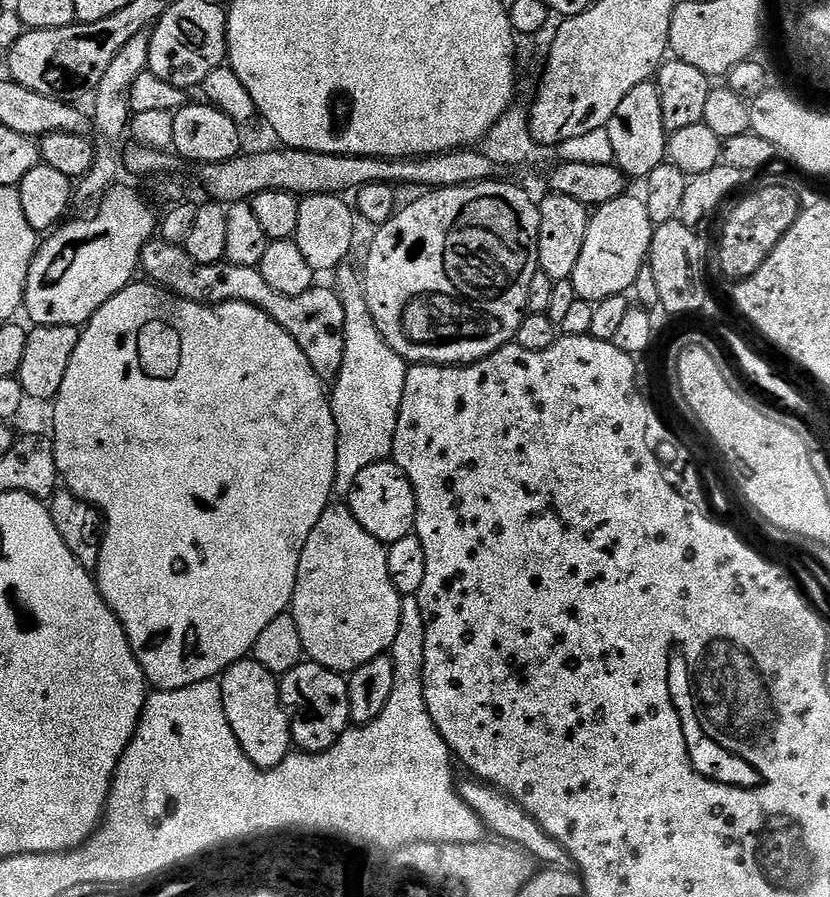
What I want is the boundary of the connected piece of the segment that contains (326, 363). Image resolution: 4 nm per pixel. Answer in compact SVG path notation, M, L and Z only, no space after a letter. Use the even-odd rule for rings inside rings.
M153 238L142 250L140 268L145 272L151 283L167 288L183 300L198 302L199 304L225 304L226 302L246 302L258 310L262 310L278 326L285 328L302 346L302 354L310 358L310 366L325 382L335 381L340 373L342 358L344 357L344 323L346 314L339 295L328 288L314 286L306 290L306 294L278 294L262 278L259 268L250 266L234 266L227 262L202 265L187 253L184 246L167 244L162 239Z

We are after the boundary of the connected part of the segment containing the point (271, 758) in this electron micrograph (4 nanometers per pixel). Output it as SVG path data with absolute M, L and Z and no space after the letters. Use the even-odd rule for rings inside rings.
M245 658L227 668L219 681L226 719L230 721L230 730L234 730L234 738L238 738L238 746L242 746L246 758L250 758L250 762L254 762L254 766L261 770L279 769L289 759L294 745L292 724L280 700L280 681L277 676L255 658Z

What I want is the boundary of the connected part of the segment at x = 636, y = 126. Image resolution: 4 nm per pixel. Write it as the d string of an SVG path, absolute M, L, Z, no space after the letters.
M649 82L634 86L626 98L622 98L618 110L614 110L614 118L610 118L607 126L610 143L614 146L614 158L617 168L622 169L629 178L647 178L658 166L665 163L668 155L668 137L670 133L664 129L662 122L662 98L658 94L655 83Z

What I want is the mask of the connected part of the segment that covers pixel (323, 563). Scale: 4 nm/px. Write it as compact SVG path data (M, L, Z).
M333 502L318 518L318 526L310 530L302 558L298 562L298 582L294 586L290 615L298 622L304 655L318 666L326 666L341 674L351 674L374 658L391 653L394 638L398 638L401 594L390 582L388 549L374 534L366 534L362 522L354 518L344 502Z

